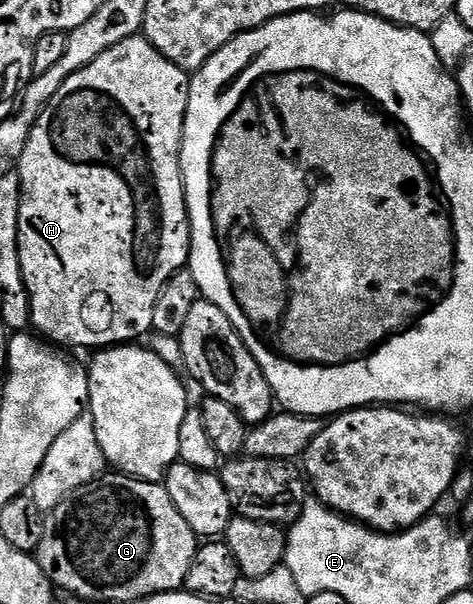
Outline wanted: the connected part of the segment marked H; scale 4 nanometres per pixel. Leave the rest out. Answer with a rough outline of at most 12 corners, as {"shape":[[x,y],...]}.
{"shape":[[143,34],[18,164],[32,327],[152,331],[189,266],[189,72]]}

